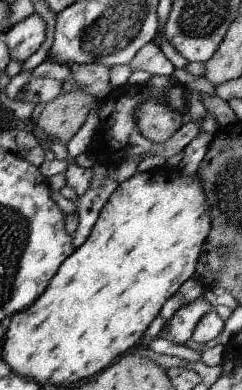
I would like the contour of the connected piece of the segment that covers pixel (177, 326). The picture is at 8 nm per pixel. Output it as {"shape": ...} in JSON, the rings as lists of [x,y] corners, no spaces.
{"shape":[[[201,295],[200,298],[182,305],[156,337],[173,341],[175,345],[192,345],[191,337],[197,322],[212,309],[212,305]]]}

